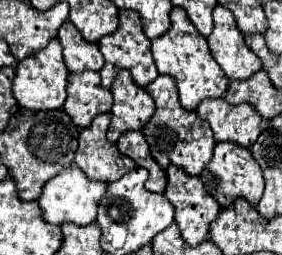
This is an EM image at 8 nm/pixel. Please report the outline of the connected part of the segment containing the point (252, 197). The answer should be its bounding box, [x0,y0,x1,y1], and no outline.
[200,143,264,207]

